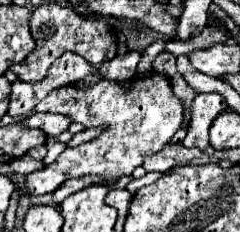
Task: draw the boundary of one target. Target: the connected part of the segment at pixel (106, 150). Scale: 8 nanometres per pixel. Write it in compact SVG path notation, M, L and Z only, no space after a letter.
M152 72L142 80L126 82L100 81L92 90L76 90L74 86L60 86L48 94L38 106L38 112L58 112L70 116L84 126L108 124L108 130L98 138L64 150L54 164L40 172L26 176L26 194L42 196L60 188L68 178L80 178L86 174L100 174L108 182L116 182L120 176L130 176L134 168L142 166L146 156L162 150L174 132L182 126L182 102L172 92L170 78Z

